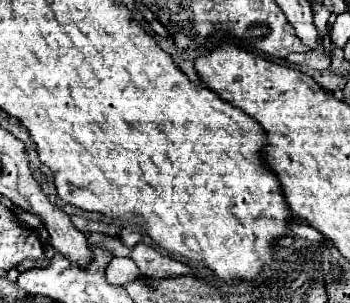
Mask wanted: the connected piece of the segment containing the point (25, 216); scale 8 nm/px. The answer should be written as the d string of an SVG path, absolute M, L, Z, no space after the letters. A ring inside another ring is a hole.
M18 211L16 213L16 221L22 223L22 225L26 225L26 227L30 227L30 229L38 229L42 225L42 221L36 215L28 213L28 211Z

